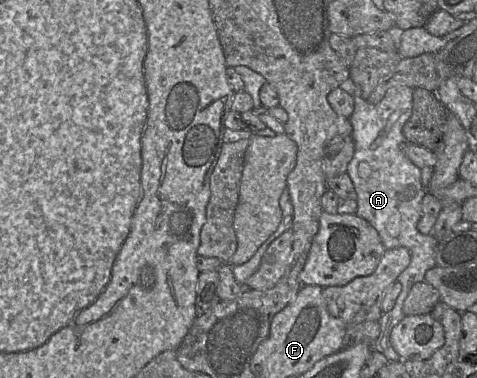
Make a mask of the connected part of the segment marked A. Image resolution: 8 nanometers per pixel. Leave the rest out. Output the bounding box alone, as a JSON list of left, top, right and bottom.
[346,86,438,362]

